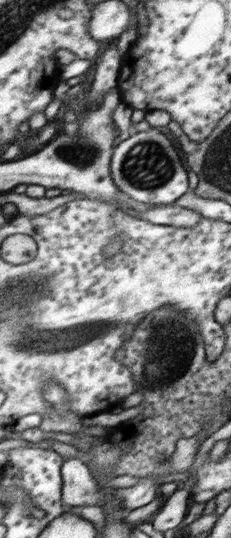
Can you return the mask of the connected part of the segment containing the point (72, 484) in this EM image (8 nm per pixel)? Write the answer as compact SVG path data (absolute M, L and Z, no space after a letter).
M65 458L62 469L64 487L62 499L65 505L98 505L104 507L106 497L100 493L100 486L90 467L82 459Z

